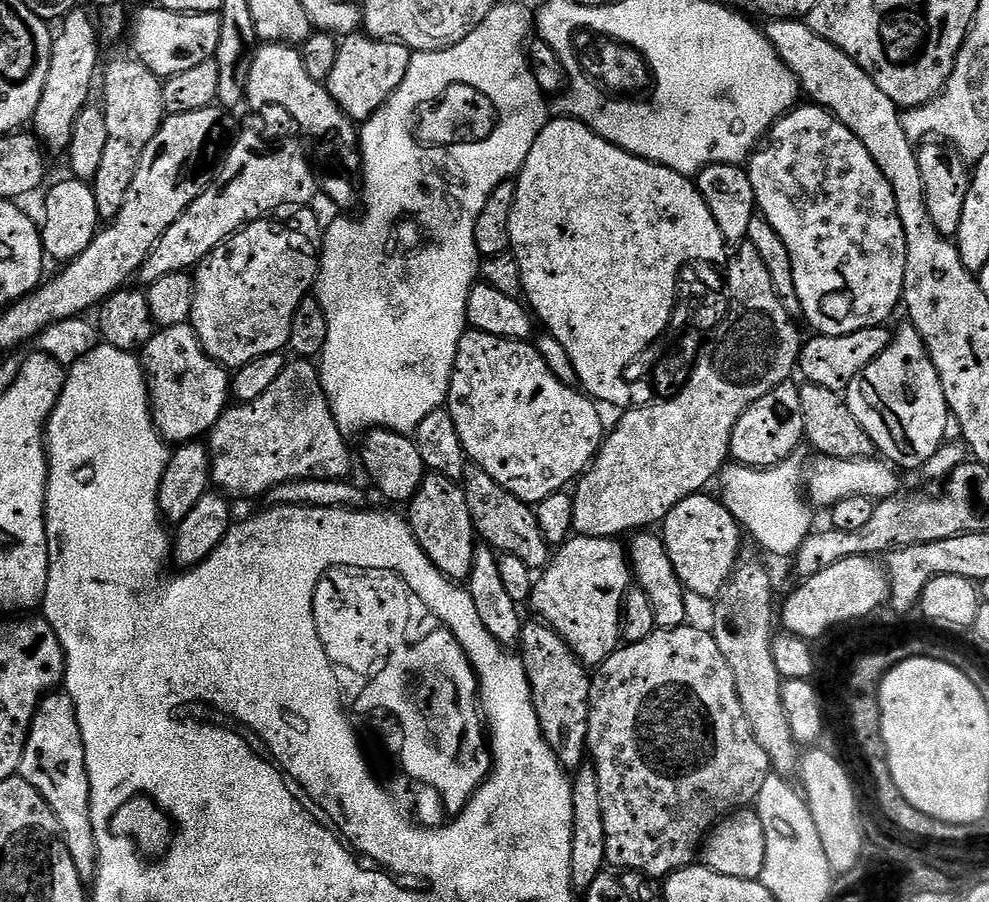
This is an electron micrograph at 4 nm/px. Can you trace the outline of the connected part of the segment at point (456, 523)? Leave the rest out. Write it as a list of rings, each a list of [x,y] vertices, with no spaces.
[[[428,472],[422,486],[414,498],[406,505],[406,519],[418,546],[446,574],[457,582],[467,581],[470,568],[474,566],[474,554],[478,547],[478,537],[474,522],[470,522],[470,509],[466,507],[466,494],[457,481],[446,478],[437,472]]]

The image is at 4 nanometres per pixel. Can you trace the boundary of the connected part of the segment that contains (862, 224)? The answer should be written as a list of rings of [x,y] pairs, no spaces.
[[[808,102],[803,106],[797,106],[788,112],[781,120],[776,122],[768,131],[766,143],[757,147],[747,161],[750,186],[754,186],[754,198],[759,215],[764,217],[770,226],[782,238],[786,250],[790,254],[790,266],[794,266],[794,290],[798,290],[798,302],[803,319],[808,319],[808,324],[821,336],[841,336],[842,334],[854,334],[854,330],[866,330],[887,325],[888,319],[899,309],[904,295],[904,279],[906,278],[906,234],[902,218],[898,218],[898,206],[894,202],[894,190],[890,190],[890,182],[886,182],[886,174],[878,170],[878,162],[870,158],[870,153],[862,142],[849,128],[842,126],[838,118],[834,118],[825,108],[818,108]]]

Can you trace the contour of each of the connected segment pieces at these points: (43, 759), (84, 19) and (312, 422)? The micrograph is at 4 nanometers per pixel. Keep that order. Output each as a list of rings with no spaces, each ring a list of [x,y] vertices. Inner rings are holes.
[[[53,690],[40,701],[26,738],[19,779],[26,781],[50,806],[58,818],[66,850],[74,858],[74,870],[85,882],[95,881],[98,850],[94,842],[94,826],[90,822],[90,778],[86,770],[86,750],[82,746],[82,730],[67,691]]]
[[[83,6],[73,8],[64,17],[59,28],[52,41],[50,71],[46,73],[46,86],[42,86],[42,98],[38,102],[38,110],[30,121],[36,139],[49,153],[63,153],[70,146],[70,138],[74,134],[74,122],[78,114],[82,114],[82,110],[89,107],[88,95],[92,92],[92,83],[95,80],[97,83],[98,69],[102,64],[100,40],[96,37],[98,24],[97,21],[96,24],[92,21],[91,14]]]
[[[296,358],[291,362],[285,363],[282,374],[278,374],[277,380],[270,386],[270,390],[266,390],[266,394],[262,394],[262,398],[254,398],[254,402],[246,402],[245,404],[236,404],[224,409],[222,418],[211,430],[206,440],[206,447],[209,456],[212,458],[212,484],[223,495],[229,498],[241,496],[242,499],[248,500],[251,496],[267,497],[268,492],[274,487],[287,480],[343,480],[349,474],[352,468],[352,460],[354,464],[354,456],[348,453],[348,444],[345,433],[340,431],[338,422],[332,416],[332,408],[328,405],[326,394],[322,390],[322,382],[320,381],[320,373],[315,363],[309,362],[304,358]]]

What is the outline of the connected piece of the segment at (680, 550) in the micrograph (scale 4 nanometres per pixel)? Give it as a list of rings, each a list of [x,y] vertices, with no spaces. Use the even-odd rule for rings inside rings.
[[[697,494],[678,502],[678,506],[674,506],[662,521],[662,539],[666,554],[685,589],[693,597],[696,595],[715,598],[720,595],[728,577],[741,559],[742,529],[734,514],[730,514],[730,510],[724,505],[723,499],[716,497],[715,500],[708,495]]]

